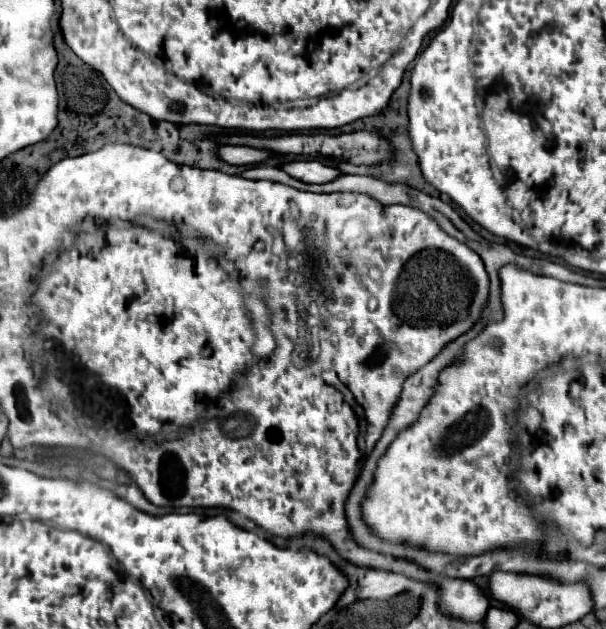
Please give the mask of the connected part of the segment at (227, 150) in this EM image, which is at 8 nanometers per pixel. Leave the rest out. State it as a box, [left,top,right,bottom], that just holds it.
[217,146,271,166]

